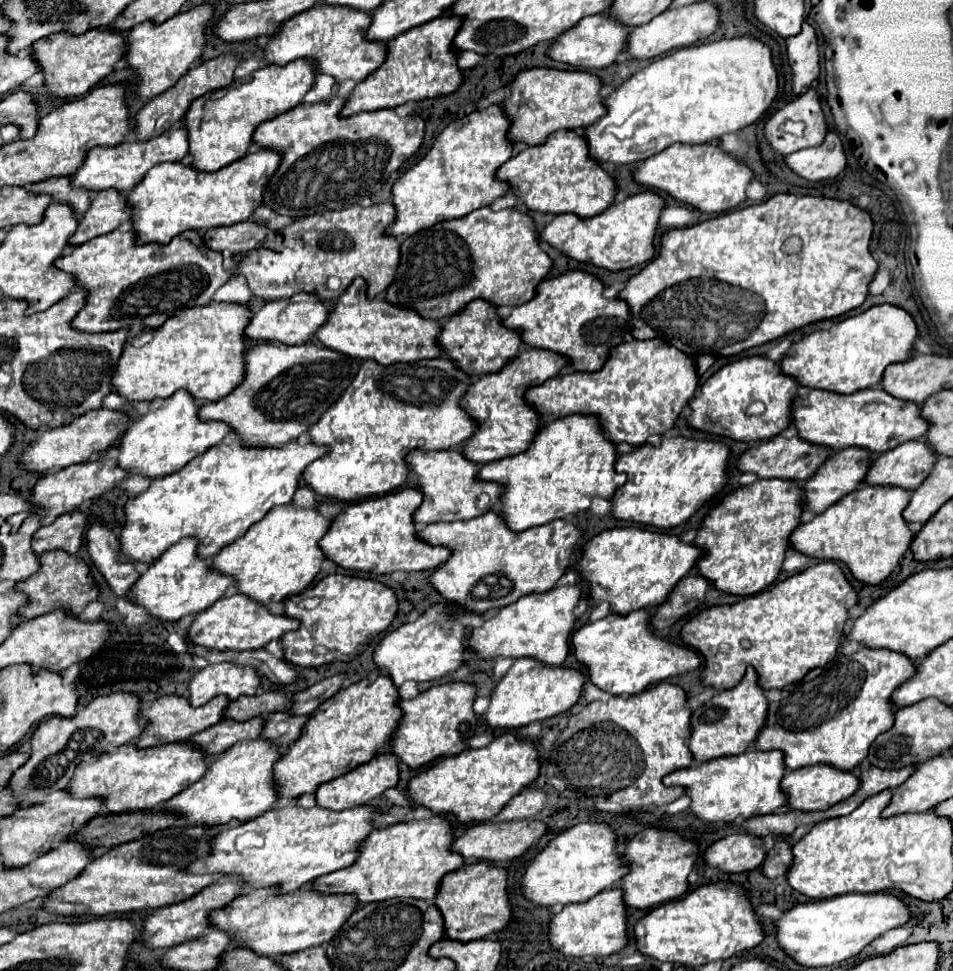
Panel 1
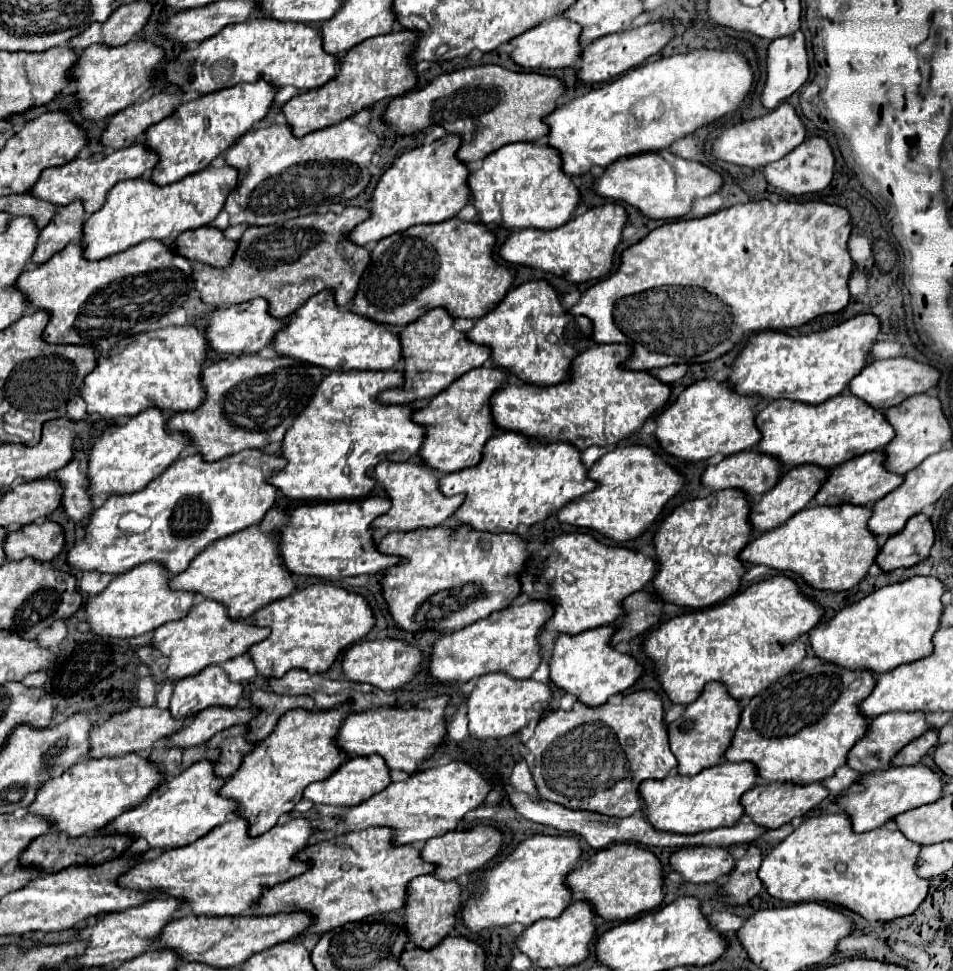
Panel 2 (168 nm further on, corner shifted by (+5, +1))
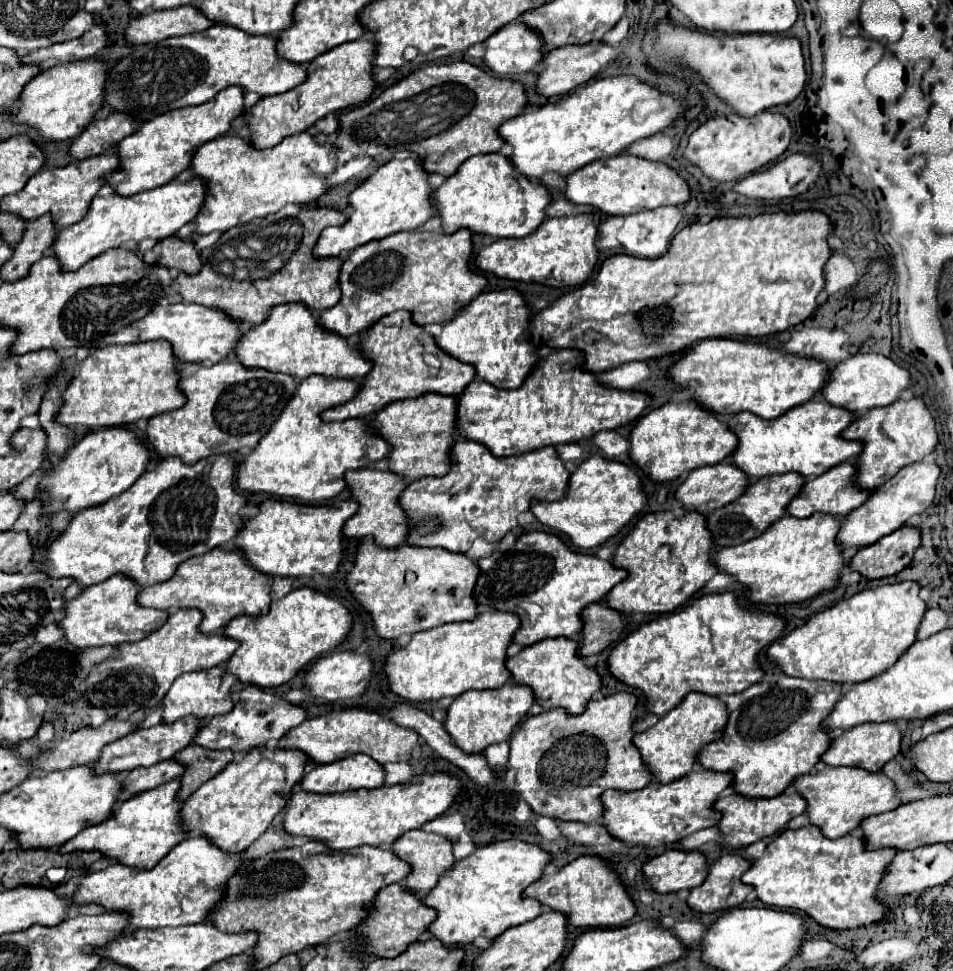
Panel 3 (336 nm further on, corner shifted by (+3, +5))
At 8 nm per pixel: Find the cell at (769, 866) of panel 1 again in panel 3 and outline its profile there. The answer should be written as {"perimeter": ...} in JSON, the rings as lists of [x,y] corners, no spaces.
{"perimeter":[[[738,853],[722,855],[714,865],[710,865],[708,879],[692,889],[688,905],[700,913],[724,911],[744,903],[748,895],[748,885],[742,883],[742,875],[752,867],[750,859],[740,857]]]}

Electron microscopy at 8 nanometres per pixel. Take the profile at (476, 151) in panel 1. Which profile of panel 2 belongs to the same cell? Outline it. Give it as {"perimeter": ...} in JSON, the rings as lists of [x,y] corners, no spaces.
{"perimeter":[[[446,135],[432,145],[400,155],[380,177],[372,193],[370,217],[350,233],[350,241],[360,247],[370,247],[388,235],[406,231],[412,225],[442,223],[452,219],[464,205],[468,205],[468,169],[456,159],[460,143],[462,139],[458,135]]]}

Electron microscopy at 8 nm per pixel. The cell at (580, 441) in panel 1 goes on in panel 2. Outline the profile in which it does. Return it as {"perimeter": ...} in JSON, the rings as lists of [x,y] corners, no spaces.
{"perimeter":[[[498,433],[482,449],[482,463],[456,473],[440,475],[442,495],[464,495],[462,505],[452,515],[452,525],[468,525],[476,531],[512,533],[518,525],[534,525],[556,513],[566,503],[592,491],[596,483],[588,479],[588,469],[580,463],[580,451],[570,443],[538,445],[520,433]]]}

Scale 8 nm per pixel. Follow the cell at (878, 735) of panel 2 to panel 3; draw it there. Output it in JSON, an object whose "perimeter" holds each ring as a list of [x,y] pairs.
{"perimeter":[[[884,721],[884,723],[864,723],[860,727],[848,729],[832,739],[830,751],[822,755],[822,761],[832,767],[862,767],[866,771],[880,771],[886,761],[898,755],[900,751],[900,741],[902,741],[902,731],[894,721]]]}

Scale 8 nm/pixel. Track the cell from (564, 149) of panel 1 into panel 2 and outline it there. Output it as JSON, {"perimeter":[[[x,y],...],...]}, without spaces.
{"perimeter":[[[512,143],[506,145],[482,161],[482,167],[468,175],[470,205],[476,209],[476,221],[484,225],[514,229],[556,229],[570,221],[578,207],[578,187],[562,171],[558,151],[550,151],[548,145]]]}

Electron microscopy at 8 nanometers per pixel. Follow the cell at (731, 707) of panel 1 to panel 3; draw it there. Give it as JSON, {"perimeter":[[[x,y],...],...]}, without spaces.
{"perimeter":[[[694,691],[688,693],[676,709],[660,717],[660,721],[654,727],[646,729],[644,733],[638,733],[634,743],[644,755],[644,761],[648,761],[648,767],[652,769],[656,779],[662,783],[670,783],[690,773],[698,765],[698,753],[702,751],[704,745],[714,743],[724,735],[726,723],[728,723],[726,703],[720,701],[718,697]]]}

